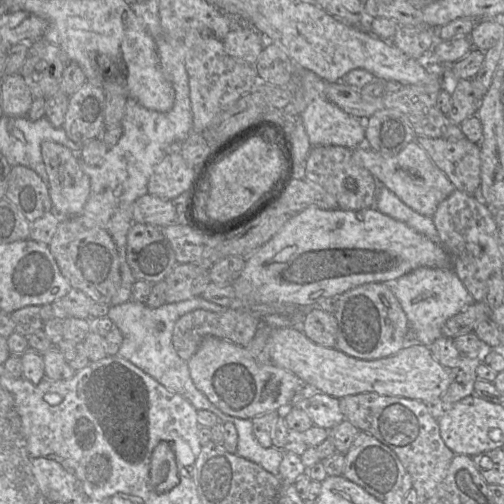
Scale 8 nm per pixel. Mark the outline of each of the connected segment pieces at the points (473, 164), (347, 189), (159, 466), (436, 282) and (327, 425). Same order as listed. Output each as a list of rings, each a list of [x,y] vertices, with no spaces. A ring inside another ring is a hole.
[[[415,136],[433,163],[448,177],[456,189],[478,196],[480,189],[480,147],[466,137],[457,141]]]
[[[314,146],[305,164],[304,178],[323,187],[333,195],[342,210],[361,210],[376,202],[376,179],[362,166],[354,163],[352,149],[342,146]]]
[[[161,441],[154,448],[149,472],[149,484],[157,493],[171,491],[179,483],[175,453],[169,442]]]
[[[417,268],[390,284],[408,320],[408,329],[415,333],[415,342],[429,347],[442,337],[442,326],[475,301],[451,268]]]
[[[309,392],[299,401],[298,405],[295,405],[294,407],[300,407],[304,410],[312,420],[314,426],[326,430],[331,430],[344,419],[344,416],[340,411],[339,399],[321,392]]]

